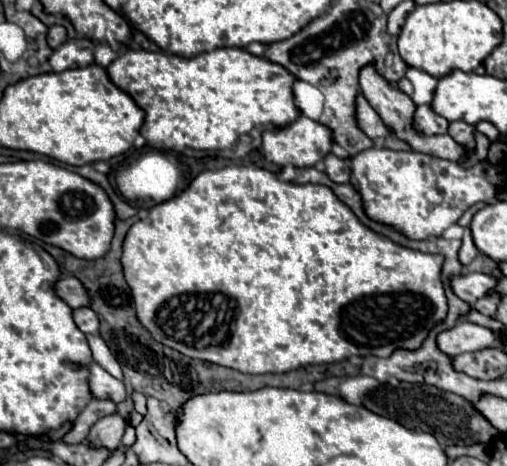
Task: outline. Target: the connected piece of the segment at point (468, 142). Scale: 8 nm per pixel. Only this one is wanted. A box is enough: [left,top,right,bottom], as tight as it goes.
[451,122,475,152]

